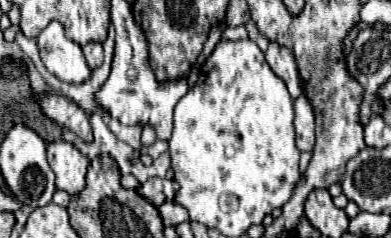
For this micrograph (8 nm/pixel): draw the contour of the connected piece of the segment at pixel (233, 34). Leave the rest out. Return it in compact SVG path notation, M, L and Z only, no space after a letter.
M225 26L221 38L223 40L243 40L247 38L247 28L245 26Z

